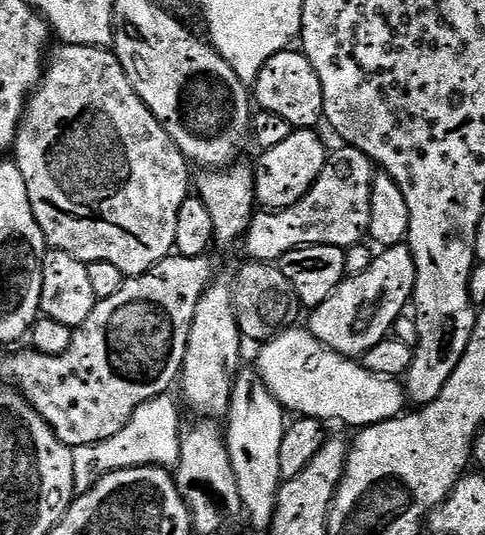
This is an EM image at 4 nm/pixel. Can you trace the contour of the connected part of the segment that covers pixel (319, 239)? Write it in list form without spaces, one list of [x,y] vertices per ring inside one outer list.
[[[338,146],[326,158],[320,178],[296,206],[277,210],[255,211],[244,245],[251,261],[273,264],[284,254],[308,246],[336,246],[351,248],[363,243],[370,231],[372,218],[372,182],[376,165],[358,148]]]

